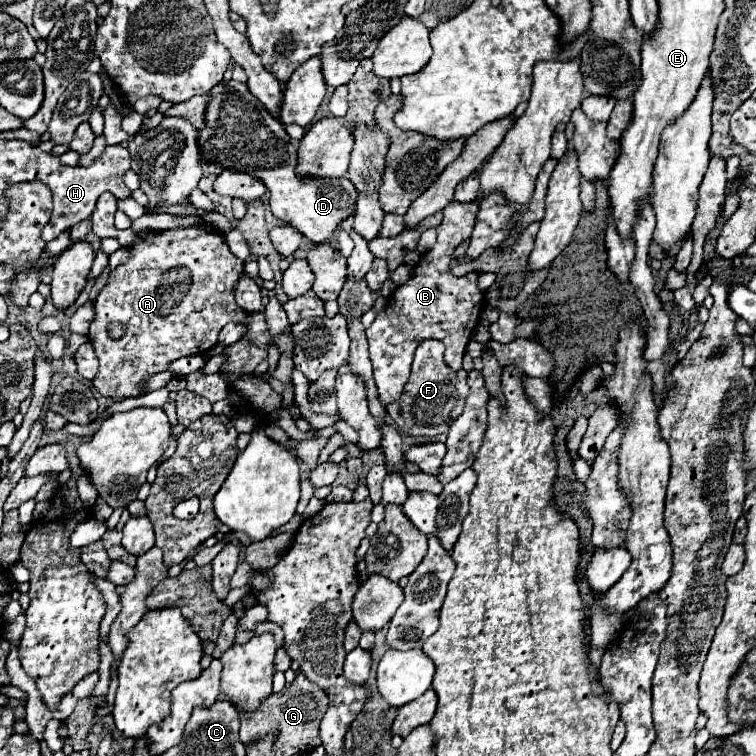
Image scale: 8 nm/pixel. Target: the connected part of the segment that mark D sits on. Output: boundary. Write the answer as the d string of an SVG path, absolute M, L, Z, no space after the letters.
M222 80L210 92L210 102L204 112L204 128L198 130L198 150L206 164L216 164L226 170L246 172L264 182L270 192L270 208L276 218L292 224L310 242L322 244L344 218L354 214L358 192L348 178L316 178L298 176L296 146L284 132L278 118L270 116L264 104L248 90L246 84Z

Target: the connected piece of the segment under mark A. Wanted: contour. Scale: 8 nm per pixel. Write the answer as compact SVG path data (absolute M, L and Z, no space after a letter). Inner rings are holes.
M210 226L200 228L200 230L178 230L178 232L164 230L146 242L140 240L136 246L132 246L132 250L134 250L132 258L110 272L108 284L100 290L98 298L94 300L96 316L90 322L88 340L94 346L96 356L100 360L100 370L92 382L102 396L128 398L128 396L142 394L140 386L138 386L142 378L166 370L166 364L170 364L176 358L194 356L194 354L202 354L202 352L210 350L212 346L216 346L218 332L228 322L244 324L246 326L244 338L248 342L252 342L254 346L270 344L272 336L266 328L268 322L266 322L264 312L248 312L234 302L232 286L234 286L234 280L238 280L240 272L244 270L244 262L230 252L230 248L220 232L212 230ZM114 322L120 322L126 326L122 340L110 338L108 326L112 326ZM110 344L116 344L114 360L112 360Z

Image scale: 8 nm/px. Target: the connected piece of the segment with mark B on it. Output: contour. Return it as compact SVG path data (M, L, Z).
M478 200L450 202L442 210L444 220L436 228L438 240L434 248L424 254L420 264L416 264L416 274L406 284L394 290L394 294L388 298L384 312L380 312L372 322L372 326L366 330L370 360L374 366L374 380L383 406L387 406L401 396L410 376L410 362L414 358L414 350L426 338L436 338L444 342L446 364L452 370L462 368L462 356L466 352L468 340L472 338L480 322L486 296L478 288L480 272L468 272L458 278L450 272L448 264L456 250L456 242L464 242L470 238L476 212L478 212Z

